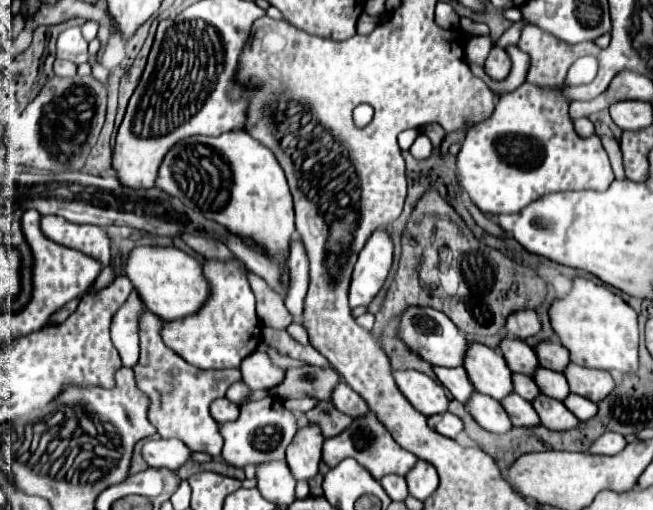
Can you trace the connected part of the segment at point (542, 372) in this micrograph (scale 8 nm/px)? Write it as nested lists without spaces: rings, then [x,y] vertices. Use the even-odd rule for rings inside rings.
[[[537,367],[537,375],[533,375],[533,381],[537,383],[541,393],[545,393],[545,395],[549,395],[553,399],[563,401],[569,395],[569,385],[567,385],[563,373]]]

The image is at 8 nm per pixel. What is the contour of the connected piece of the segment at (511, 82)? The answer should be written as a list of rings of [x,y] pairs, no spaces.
[[[509,45],[505,51],[507,51],[507,55],[509,55],[509,59],[511,59],[511,73],[509,73],[507,79],[497,81],[497,83],[486,75],[482,67],[467,60],[471,71],[475,75],[479,75],[480,78],[491,87],[491,91],[493,91],[495,95],[503,95],[503,93],[515,91],[521,83],[525,83],[525,75],[527,75],[527,71],[529,71],[529,55],[525,55],[525,53],[523,53],[519,47],[515,47],[515,45]]]

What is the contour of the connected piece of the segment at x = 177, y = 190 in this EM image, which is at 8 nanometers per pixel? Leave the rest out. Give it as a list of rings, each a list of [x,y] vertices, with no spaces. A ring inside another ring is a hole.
[[[229,131],[219,137],[193,135],[181,139],[161,161],[155,187],[169,191],[169,195],[181,199],[205,219],[227,227],[227,231],[245,235],[253,239],[253,243],[265,243],[265,247],[273,251],[275,263],[285,263],[289,257],[295,221],[285,173],[275,155],[245,131]]]

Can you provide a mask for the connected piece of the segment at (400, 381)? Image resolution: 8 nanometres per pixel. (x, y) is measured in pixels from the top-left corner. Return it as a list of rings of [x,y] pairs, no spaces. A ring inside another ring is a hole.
[[[393,369],[393,379],[399,387],[399,391],[405,395],[405,399],[423,415],[437,415],[447,411],[447,397],[443,387],[433,381],[431,377],[405,369],[405,371],[395,371]]]

